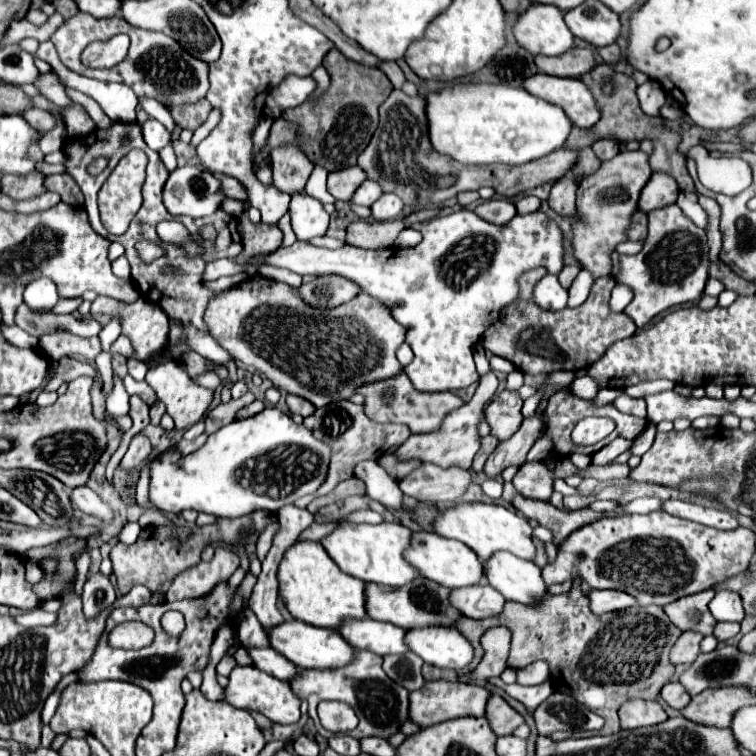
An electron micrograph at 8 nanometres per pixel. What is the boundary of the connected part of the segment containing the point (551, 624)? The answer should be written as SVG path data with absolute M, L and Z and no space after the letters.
M572 579L572 589L562 595L546 595L534 605L524 605L516 601L506 601L504 611L498 613L496 617L488 619L468 619L460 617L456 621L456 629L470 641L474 647L474 657L480 659L484 655L480 647L480 637L486 629L496 627L496 625L506 625L512 631L512 647L510 647L510 657L508 657L508 667L512 669L522 669L530 665L532 661L546 661L550 665L550 681L554 683L556 691L564 691L572 695L576 701L586 705L590 711L598 713L600 717L606 719L606 727L600 731L600 735L612 735L620 731L620 721L618 721L618 709L622 701L628 697L640 697L640 699L656 699L662 687L670 681L674 673L674 665L668 659L668 653L672 645L676 643L676 637L680 635L680 629L668 621L666 613L662 607L656 605L646 605L646 607L630 607L618 613L604 613L604 615L594 615L588 609L588 597L580 591L580 579Z

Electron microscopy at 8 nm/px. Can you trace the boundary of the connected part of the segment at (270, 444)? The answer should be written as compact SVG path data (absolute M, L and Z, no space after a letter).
M266 407L262 413L248 419L238 419L212 433L204 447L182 457L178 449L166 449L164 453L152 457L150 469L150 489L148 501L162 513L180 515L186 509L198 513L210 513L216 517L242 517L258 509L276 513L284 505L292 505L296 499L314 493L326 477L330 449L324 441L318 441L310 429L296 425L290 415L282 413L278 407Z

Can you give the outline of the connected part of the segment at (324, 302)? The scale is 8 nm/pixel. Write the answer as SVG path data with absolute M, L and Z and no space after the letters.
M320 275L308 283L296 287L300 299L316 309L334 309L354 299L362 289L340 275Z

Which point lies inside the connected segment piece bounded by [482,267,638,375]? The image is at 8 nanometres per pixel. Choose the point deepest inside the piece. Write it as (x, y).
(553, 340)

